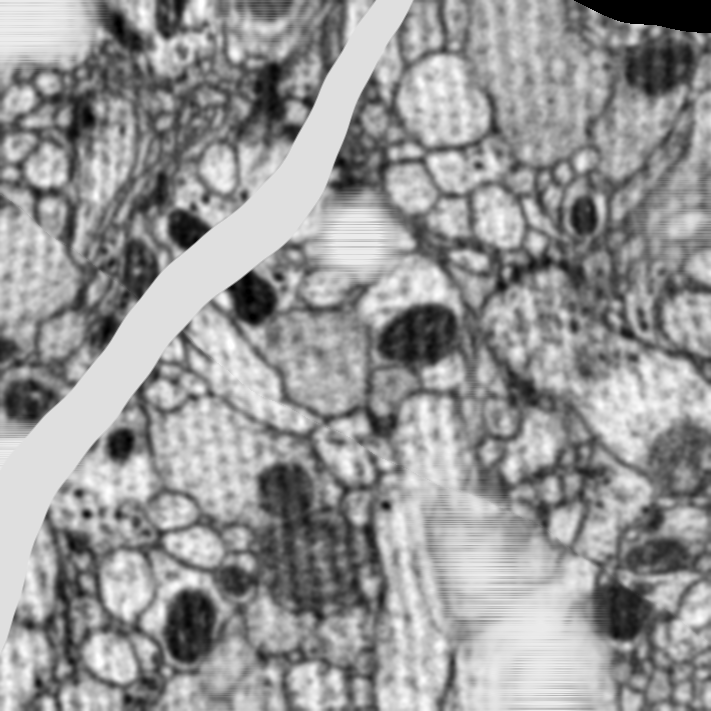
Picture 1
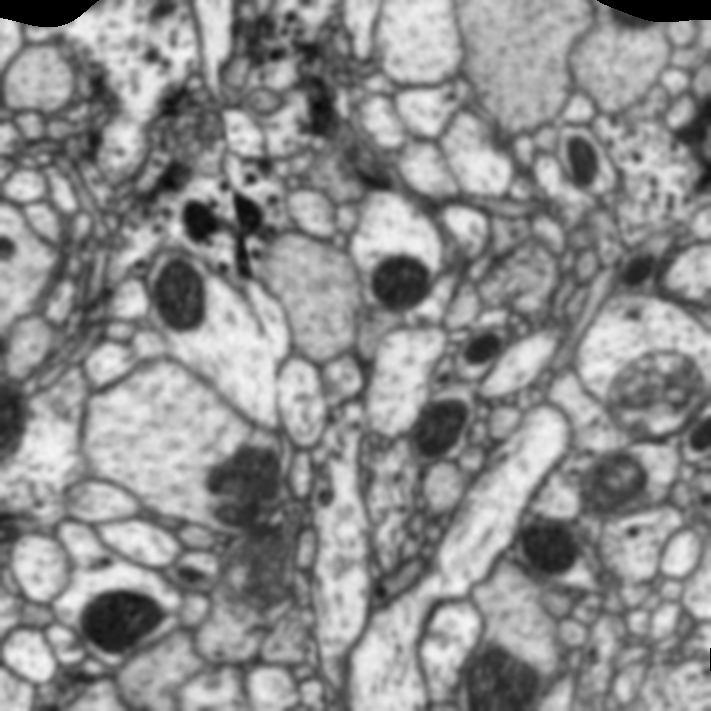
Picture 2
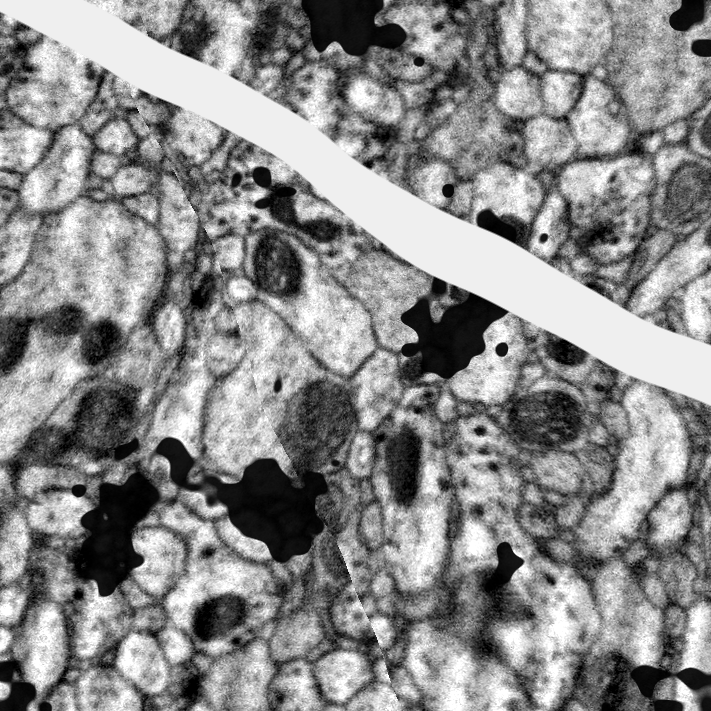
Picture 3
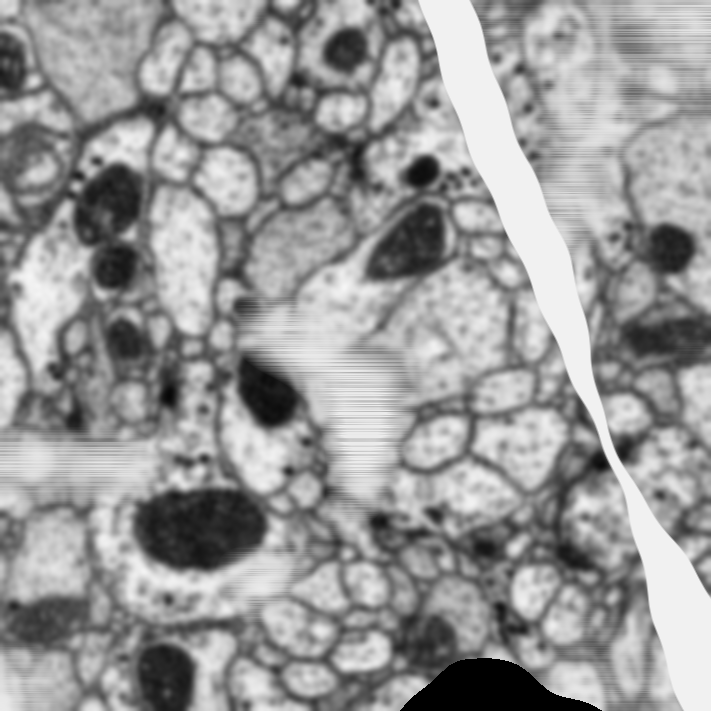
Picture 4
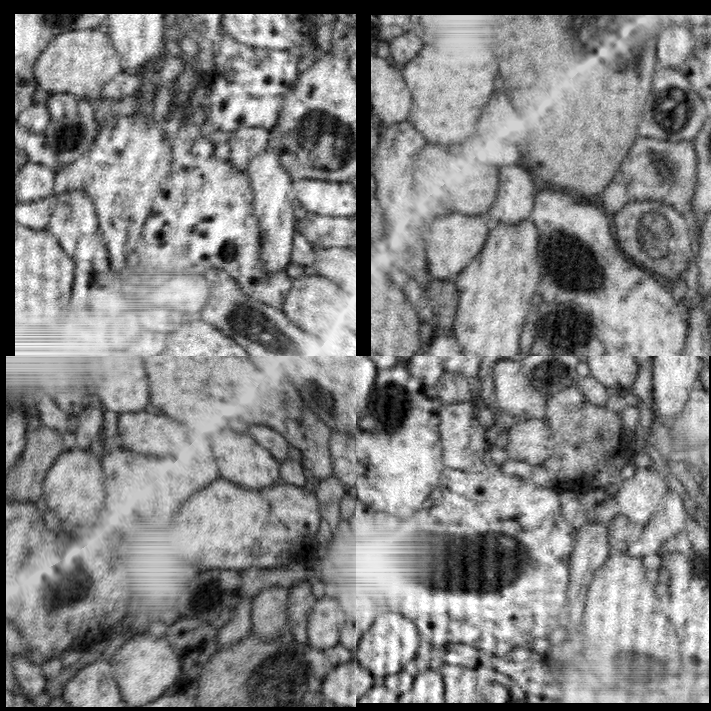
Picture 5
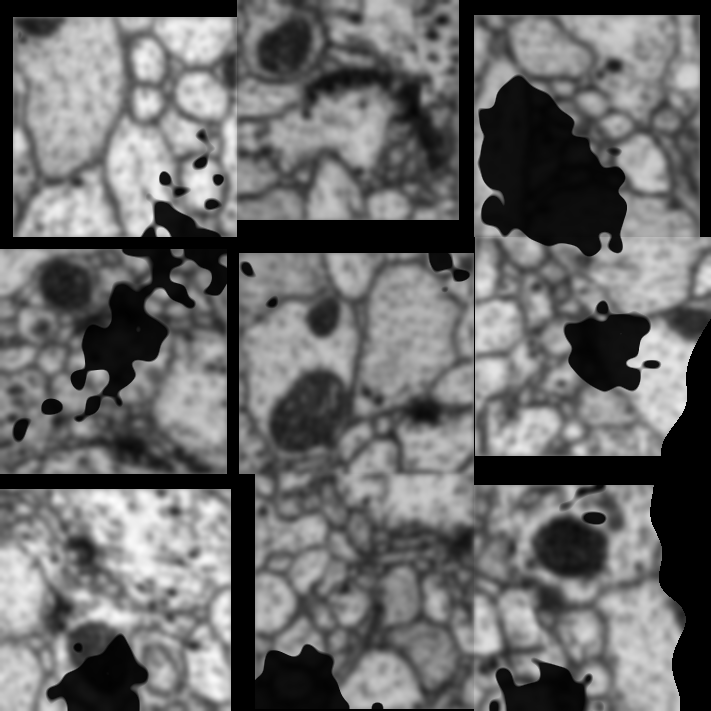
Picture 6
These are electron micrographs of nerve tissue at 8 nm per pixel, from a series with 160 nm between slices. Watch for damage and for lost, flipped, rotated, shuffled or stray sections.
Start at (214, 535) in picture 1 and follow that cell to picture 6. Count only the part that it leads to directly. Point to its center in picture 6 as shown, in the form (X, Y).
(371, 467)

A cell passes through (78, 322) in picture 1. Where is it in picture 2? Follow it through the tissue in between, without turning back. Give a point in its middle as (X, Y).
(30, 342)

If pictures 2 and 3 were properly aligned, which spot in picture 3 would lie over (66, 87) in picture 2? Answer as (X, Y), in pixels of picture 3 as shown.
(171, 7)

